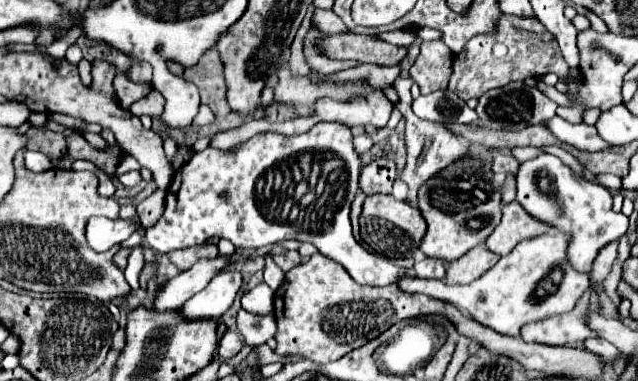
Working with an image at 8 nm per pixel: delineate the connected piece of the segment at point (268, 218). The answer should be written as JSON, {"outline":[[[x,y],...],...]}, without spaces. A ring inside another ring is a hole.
{"outline":[[[318,122],[312,130],[298,136],[282,134],[256,134],[244,142],[236,154],[228,154],[216,148],[206,148],[192,158],[180,170],[176,170],[170,188],[166,190],[166,210],[162,218],[146,230],[150,248],[160,252],[182,250],[204,244],[208,238],[218,236],[230,240],[236,248],[260,248],[282,240],[300,240],[314,244],[320,254],[342,264],[358,284],[386,286],[392,284],[406,270],[394,266],[388,258],[368,252],[354,240],[350,226],[350,204],[358,190],[360,158],[352,148],[352,132],[344,124]]]}

